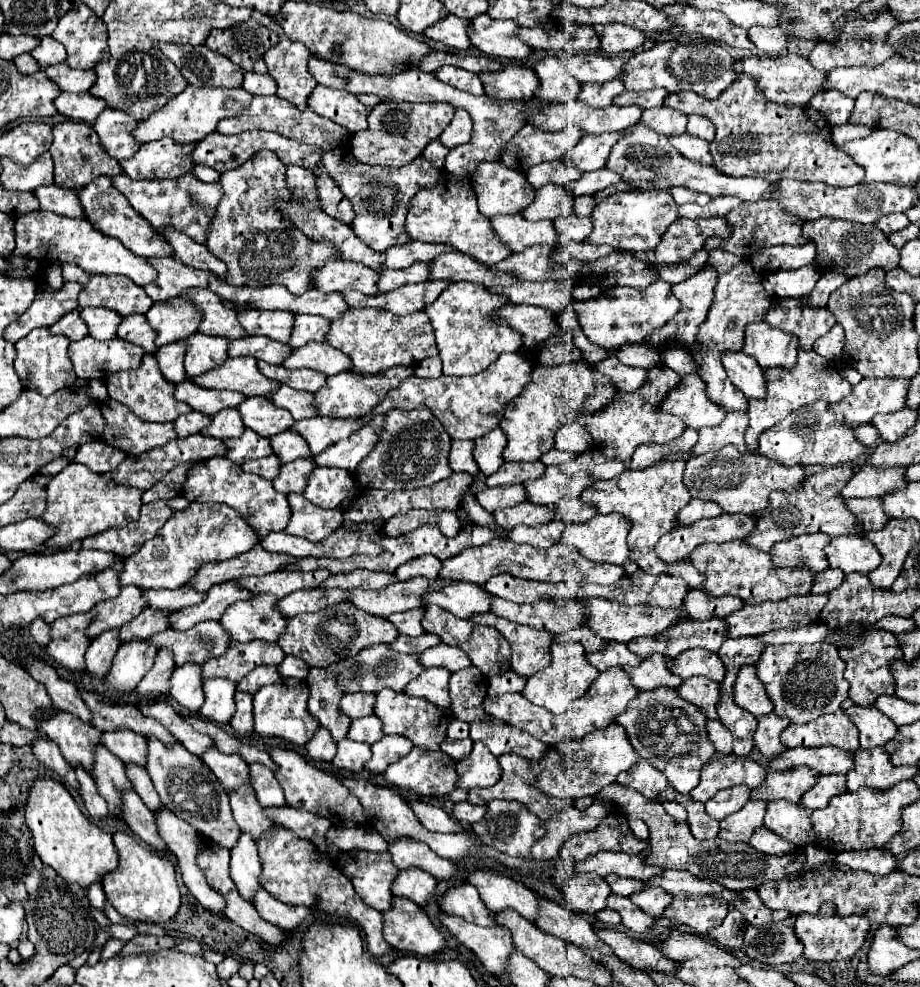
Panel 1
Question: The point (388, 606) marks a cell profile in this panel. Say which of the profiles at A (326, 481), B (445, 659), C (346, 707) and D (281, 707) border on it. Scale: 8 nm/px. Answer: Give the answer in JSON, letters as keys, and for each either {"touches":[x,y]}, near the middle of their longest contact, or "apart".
{"A":"apart","B":"apart","C":"apart","D":"apart"}

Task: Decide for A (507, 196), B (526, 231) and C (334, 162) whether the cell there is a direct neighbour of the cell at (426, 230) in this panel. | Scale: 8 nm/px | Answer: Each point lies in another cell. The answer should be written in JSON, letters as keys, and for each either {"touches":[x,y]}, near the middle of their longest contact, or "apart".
{"A":{"touches":[476,199]},"B":{"touches":[497,237]},"C":{"touches":[412,198]}}

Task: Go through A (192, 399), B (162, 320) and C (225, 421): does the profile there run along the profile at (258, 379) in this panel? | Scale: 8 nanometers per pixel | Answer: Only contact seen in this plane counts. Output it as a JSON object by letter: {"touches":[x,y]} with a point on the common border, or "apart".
{"A":{"touches":[216,389]},"B":"apart","C":"apart"}

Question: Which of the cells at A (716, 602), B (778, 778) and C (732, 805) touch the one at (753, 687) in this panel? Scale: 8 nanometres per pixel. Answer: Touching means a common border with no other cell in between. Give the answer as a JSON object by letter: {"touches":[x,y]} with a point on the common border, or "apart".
{"A":"apart","B":"apart","C":"apart"}

